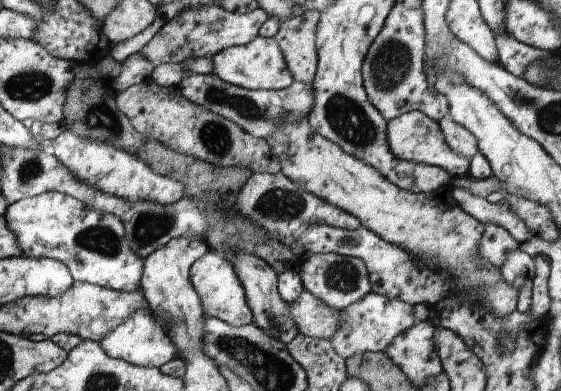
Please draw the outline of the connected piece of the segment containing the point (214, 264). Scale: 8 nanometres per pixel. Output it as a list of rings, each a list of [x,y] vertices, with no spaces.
[[[211,249],[194,262],[190,270],[190,282],[198,291],[202,307],[208,317],[221,319],[232,327],[242,327],[254,322],[253,311],[246,299],[246,291],[231,261]]]

